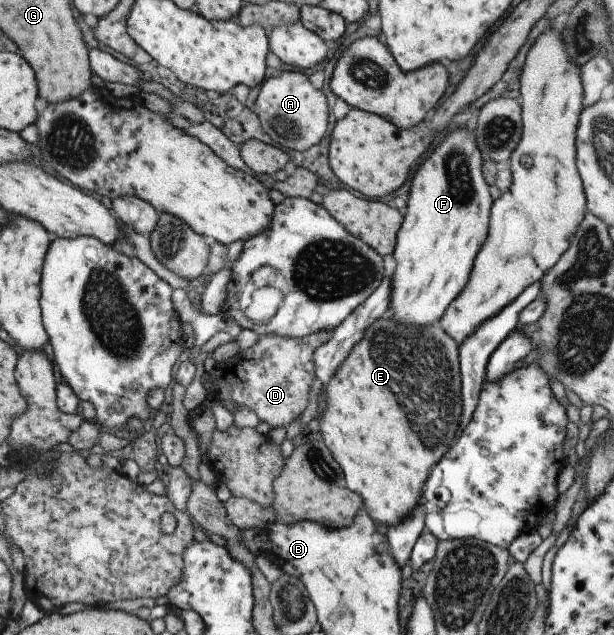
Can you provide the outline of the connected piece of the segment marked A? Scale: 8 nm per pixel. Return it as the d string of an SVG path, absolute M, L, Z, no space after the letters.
M284 70L280 76L267 77L262 81L255 102L255 112L262 128L274 145L283 149L308 151L317 145L328 130L330 110L322 89L315 88L309 76L301 70Z

